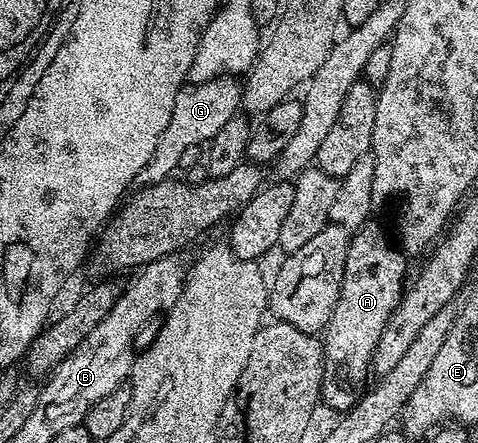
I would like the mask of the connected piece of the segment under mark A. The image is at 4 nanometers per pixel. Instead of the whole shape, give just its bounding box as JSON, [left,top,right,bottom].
[321,220,408,412]

